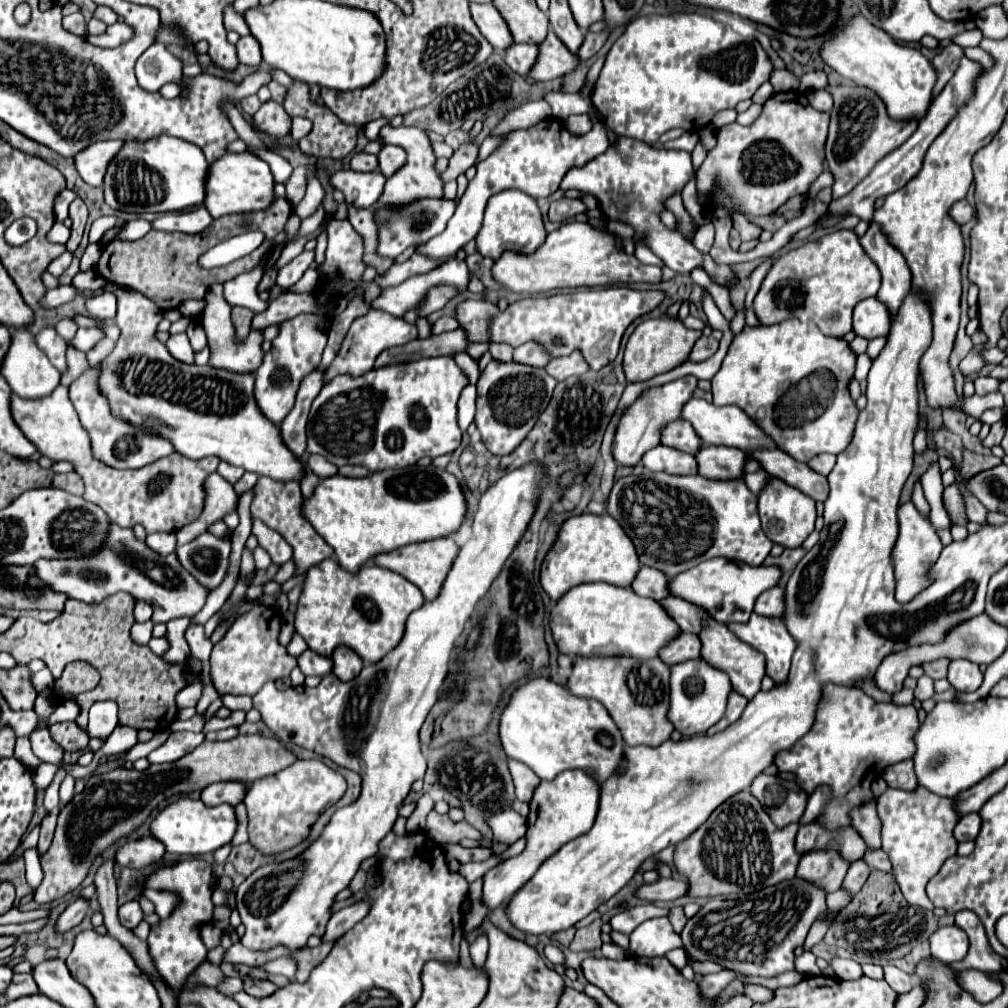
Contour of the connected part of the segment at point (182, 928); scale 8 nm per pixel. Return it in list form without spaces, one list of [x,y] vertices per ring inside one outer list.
[[[199,858],[181,860],[173,866],[161,866],[145,880],[147,888],[173,890],[181,896],[181,906],[167,920],[161,920],[161,924],[153,926],[147,938],[149,954],[153,956],[155,968],[168,988],[183,986],[187,976],[207,958],[207,948],[199,936],[199,926],[211,922],[211,916],[213,916],[211,894],[213,894],[215,882],[217,878],[213,874],[211,864]]]

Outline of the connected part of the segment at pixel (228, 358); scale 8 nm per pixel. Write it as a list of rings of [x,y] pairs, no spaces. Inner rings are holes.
[[[213,284],[207,290],[201,324],[205,328],[209,348],[211,348],[211,360],[209,360],[211,366],[225,368],[231,372],[255,372],[259,368],[259,364],[263,360],[263,350],[261,350],[263,336],[259,330],[253,330],[243,342],[235,340],[235,332],[233,332],[233,324],[231,324],[231,316],[229,316],[229,304],[223,298],[223,286],[221,284]]]

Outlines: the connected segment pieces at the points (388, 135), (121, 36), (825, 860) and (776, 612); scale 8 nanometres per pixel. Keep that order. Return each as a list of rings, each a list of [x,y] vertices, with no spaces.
[[[385,124],[381,128],[381,132],[379,132],[379,138],[385,144],[395,144],[395,146],[405,148],[407,162],[405,162],[405,166],[399,172],[395,172],[391,178],[387,178],[385,190],[383,190],[381,198],[377,200],[375,208],[379,208],[379,206],[399,206],[399,204],[407,204],[407,202],[413,202],[413,200],[425,198],[425,196],[443,196],[443,182],[439,178],[439,172],[433,168],[435,156],[433,156],[429,138],[427,138],[427,134],[421,128],[403,126],[403,124],[401,126]]]
[[[117,22],[113,26],[109,26],[103,36],[87,36],[87,40],[101,48],[115,48],[115,46],[127,42],[131,36],[133,36],[133,28],[129,24]]]
[[[823,850],[823,852],[807,852],[807,856],[801,856],[797,876],[823,886],[827,892],[835,892],[841,888],[847,870],[849,864],[847,860],[843,860],[841,852]]]
[[[771,588],[767,592],[763,592],[757,602],[755,602],[755,612],[763,614],[763,616],[781,616],[785,610],[785,602],[783,602],[783,588]]]

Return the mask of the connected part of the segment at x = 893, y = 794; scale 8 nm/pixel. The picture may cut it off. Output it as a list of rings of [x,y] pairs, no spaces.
[[[917,786],[915,790],[895,790],[889,788],[879,798],[879,818],[883,822],[883,850],[891,858],[893,876],[905,896],[905,900],[913,906],[933,910],[931,900],[925,894],[925,886],[931,876],[943,866],[943,862],[957,852],[957,840],[953,836],[953,828],[959,822],[959,812],[955,808],[955,798],[935,796],[927,792],[927,788]]]

